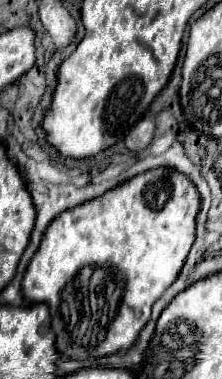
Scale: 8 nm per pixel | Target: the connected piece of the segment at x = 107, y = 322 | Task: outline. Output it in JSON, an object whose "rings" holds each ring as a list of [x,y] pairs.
{"rings":[[[159,167],[159,169],[145,171],[141,175],[135,175],[133,179],[129,179],[129,181],[117,185],[115,189],[103,193],[103,197],[97,197],[97,199],[91,199],[83,205],[67,209],[59,217],[55,217],[55,221],[51,221],[51,225],[47,227],[47,233],[43,235],[43,241],[41,241],[39,249],[35,251],[35,257],[31,259],[31,265],[27,265],[21,287],[23,287],[23,297],[25,299],[29,299],[33,303],[47,303],[49,305],[51,329],[55,333],[55,347],[61,355],[65,355],[69,359],[95,359],[95,357],[127,351],[135,343],[135,337],[139,337],[143,325],[151,317],[153,303],[171,287],[171,283],[179,275],[179,269],[185,263],[185,257],[187,257],[187,253],[189,253],[189,249],[195,241],[195,217],[199,213],[199,207],[201,207],[201,199],[199,199],[199,193],[197,193],[195,185],[183,173]]]}

